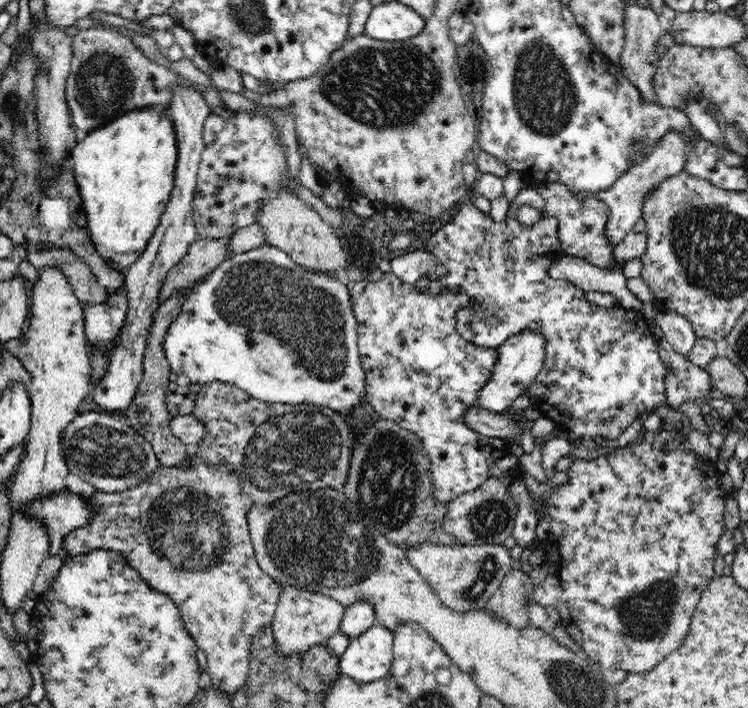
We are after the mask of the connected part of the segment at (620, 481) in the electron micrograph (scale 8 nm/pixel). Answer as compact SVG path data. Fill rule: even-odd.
M664 419L661 420L661 424L659 432L651 432L643 428L639 439L635 439L631 445L616 448L612 454L605 457L592 460L575 459L567 471L568 482L559 484L550 494L548 506L550 536L541 543L544 566L549 575L540 586L534 588L533 599L542 607L556 607L560 613L563 628L580 646L588 660L601 670L610 668L614 671L622 668L627 673L644 673L654 668L659 661L664 660L670 652L674 652L690 630L692 614L707 590L707 585L717 572L714 565L714 559L717 556L716 544L726 531L723 512L728 497L724 496L725 490L720 488L720 478L700 478L700 474L704 474L702 468L711 461L698 455L688 441L680 443L676 449L667 453L662 451L663 444L670 443L676 434L686 430L669 428Z

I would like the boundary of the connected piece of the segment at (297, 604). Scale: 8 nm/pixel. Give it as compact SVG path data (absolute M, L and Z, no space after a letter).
M281 584L280 587L282 592L279 593L278 604L270 625L273 628L275 650L281 656L304 652L314 644L325 644L339 630L339 624L346 610L344 604L320 592L308 592L289 584Z

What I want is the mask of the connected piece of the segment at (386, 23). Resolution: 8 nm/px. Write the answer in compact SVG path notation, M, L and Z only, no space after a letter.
M392 1L373 7L364 34L379 41L405 41L420 34L425 22L407 2Z

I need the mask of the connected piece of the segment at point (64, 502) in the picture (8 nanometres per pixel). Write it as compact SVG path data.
M64 489L26 502L22 506L22 514L46 525L50 539L48 556L53 556L58 554L66 535L92 522L93 516L97 514L97 505L96 502L85 500L85 496L80 493Z

